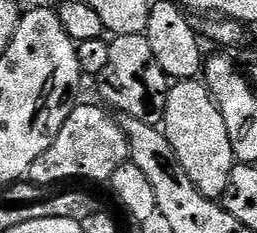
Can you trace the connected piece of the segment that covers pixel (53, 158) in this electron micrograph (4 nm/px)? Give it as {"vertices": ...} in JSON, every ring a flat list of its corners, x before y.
{"vertices":[[86,102,76,106,73,114,65,118,65,126,61,126,61,134,57,134,53,146,49,146,49,150,45,150,45,154,33,162,29,180,35,184,55,184,58,180,107,182,110,181,113,170,128,163,131,151,122,123,106,107,98,107]]}

